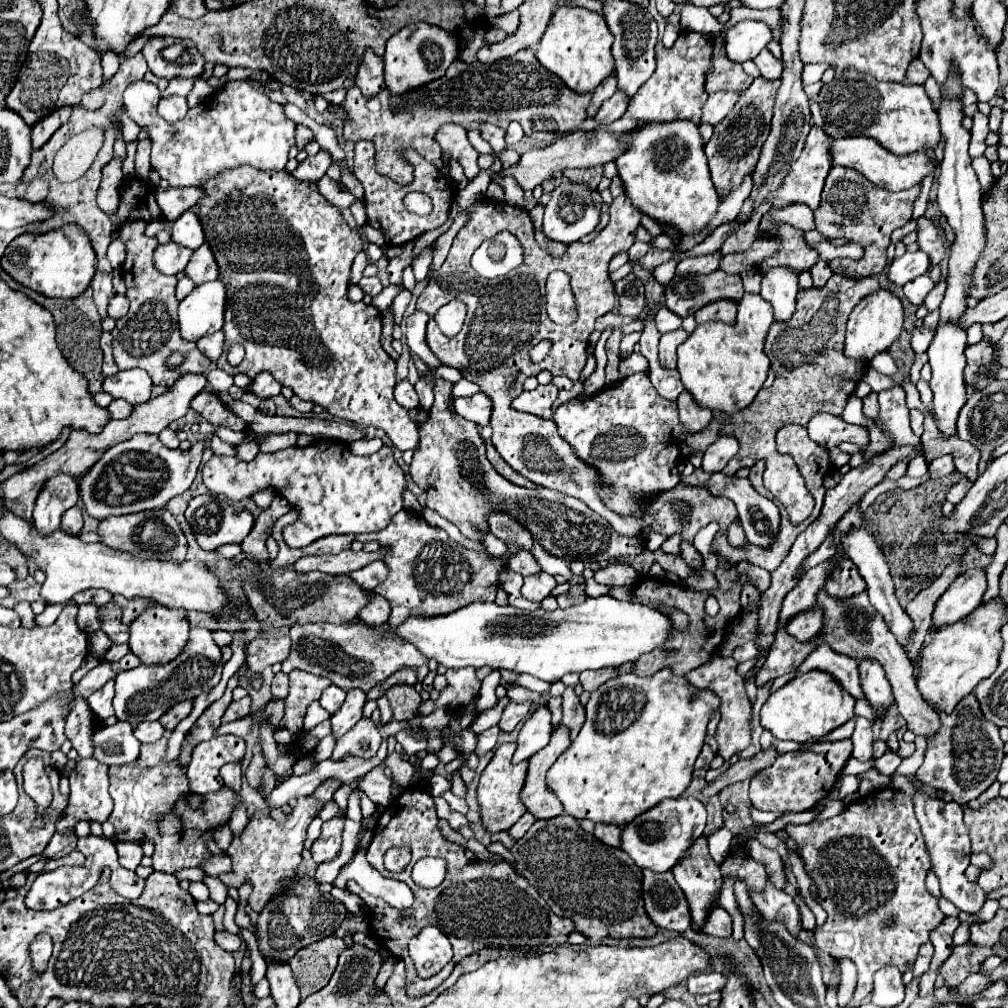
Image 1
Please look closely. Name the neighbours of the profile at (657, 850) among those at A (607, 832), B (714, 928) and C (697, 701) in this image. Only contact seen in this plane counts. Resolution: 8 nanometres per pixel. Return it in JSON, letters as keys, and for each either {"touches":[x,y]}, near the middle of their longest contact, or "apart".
{"A":{"touches":[620,838]},"B":"apart","C":{"touches":[650,808]}}

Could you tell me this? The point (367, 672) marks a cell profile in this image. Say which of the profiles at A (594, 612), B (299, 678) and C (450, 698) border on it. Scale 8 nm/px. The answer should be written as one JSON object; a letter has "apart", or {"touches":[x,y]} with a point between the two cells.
{"A":{"touches":[412,645]},"B":{"touches":[312,673]},"C":"apart"}

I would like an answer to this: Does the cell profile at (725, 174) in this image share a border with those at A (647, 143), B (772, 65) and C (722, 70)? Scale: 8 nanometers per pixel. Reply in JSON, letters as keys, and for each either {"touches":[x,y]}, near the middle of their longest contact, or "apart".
{"A":{"touches":[710,173]},"B":{"touches":[770,78]},"C":{"touches":[747,87]}}

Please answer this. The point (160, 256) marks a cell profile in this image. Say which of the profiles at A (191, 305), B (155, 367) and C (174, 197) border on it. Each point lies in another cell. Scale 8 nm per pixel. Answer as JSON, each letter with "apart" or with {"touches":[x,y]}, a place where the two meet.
{"A":"apart","B":{"touches":[155,265]},"C":"apart"}

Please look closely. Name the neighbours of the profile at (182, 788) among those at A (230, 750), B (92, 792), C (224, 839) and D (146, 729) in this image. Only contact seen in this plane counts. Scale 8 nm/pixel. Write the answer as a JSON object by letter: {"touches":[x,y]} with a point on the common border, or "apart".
{"A":{"touches":[188,780]},"B":{"touches":[109,793]},"C":{"touches":[217,829]},"D":{"touches":[152,742]}}

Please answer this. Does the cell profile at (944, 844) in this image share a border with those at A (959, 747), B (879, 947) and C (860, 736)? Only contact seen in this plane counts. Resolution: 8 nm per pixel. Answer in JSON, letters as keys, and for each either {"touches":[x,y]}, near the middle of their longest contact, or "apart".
{"A":{"touches":[919,779]},"B":{"touches":[921,833]},"C":"apart"}

